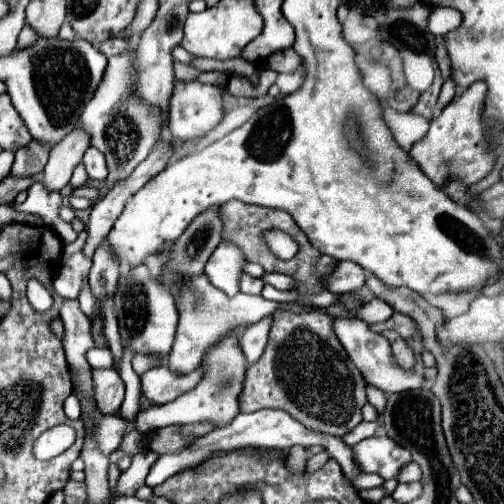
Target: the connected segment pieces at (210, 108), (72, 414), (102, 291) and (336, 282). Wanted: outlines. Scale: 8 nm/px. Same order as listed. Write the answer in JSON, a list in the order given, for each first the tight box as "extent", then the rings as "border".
[{"extent":[168,81,222,143],"border":[[[182,81],[182,89],[174,89],[170,97],[170,109],[168,109],[168,129],[172,137],[180,143],[186,143],[190,139],[204,137],[210,129],[214,129],[222,119],[222,95],[218,87],[200,83],[200,81]]]},{"extent":[64,393,80,419],"border":[[[74,393],[64,401],[64,413],[70,419],[80,419],[80,401],[78,401],[78,397]]]},{"extent":[90,241,118,301],"border":[[[104,241],[94,253],[94,265],[90,269],[90,289],[100,301],[106,295],[114,295],[118,285],[118,261],[108,253],[108,243]]]},{"extent":[328,261,366,295],"border":[[[342,261],[338,263],[338,267],[334,269],[334,273],[328,277],[328,291],[340,295],[340,293],[348,293],[350,289],[358,289],[362,287],[366,281],[366,271],[350,261]]]}]

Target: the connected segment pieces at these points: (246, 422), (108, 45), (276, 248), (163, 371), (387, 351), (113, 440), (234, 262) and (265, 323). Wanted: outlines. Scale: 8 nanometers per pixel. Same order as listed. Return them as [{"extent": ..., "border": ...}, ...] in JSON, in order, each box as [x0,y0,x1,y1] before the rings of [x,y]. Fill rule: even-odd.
[{"extent":[146,409,360,487],"border":[[[260,409],[260,411],[252,411],[252,413],[238,413],[230,425],[214,429],[212,433],[208,433],[200,439],[194,439],[184,451],[172,453],[172,455],[160,455],[156,465],[152,465],[146,481],[166,481],[174,473],[196,467],[198,463],[202,463],[204,459],[208,459],[210,455],[220,453],[220,451],[234,451],[234,449],[242,449],[242,447],[288,451],[292,445],[302,445],[302,447],[322,445],[322,447],[326,447],[330,457],[334,457],[338,461],[338,465],[344,469],[344,477],[348,479],[348,483],[354,487],[354,479],[360,475],[360,469],[356,469],[356,461],[352,461],[352,447],[346,445],[340,437],[332,437],[332,435],[324,435],[324,433],[316,433],[316,431],[306,429],[302,423],[298,423],[288,413],[278,411],[278,409]]]},{"extent":[100,37,126,57],"border":[[[112,37],[112,39],[108,39],[108,41],[104,41],[102,45],[100,45],[100,51],[106,55],[106,57],[112,57],[112,55],[118,55],[118,53],[122,53],[124,49],[126,49],[126,41],[122,39],[122,37]]]},{"extent":[264,229,298,260],"border":[[[272,229],[272,231],[264,233],[264,237],[266,237],[266,243],[271,251],[282,260],[292,259],[298,251],[298,245],[286,233]]]},{"extent":[140,365,202,405],"border":[[[160,365],[142,373],[140,379],[144,397],[152,403],[162,405],[180,397],[180,393],[186,393],[188,389],[196,387],[202,379],[202,367],[194,369],[192,373],[172,373],[172,369]]]},{"extent":[334,319,426,393],"border":[[[334,319],[334,331],[336,337],[340,339],[340,343],[344,345],[344,349],[348,351],[350,359],[354,361],[354,365],[362,371],[364,379],[368,385],[382,389],[384,393],[402,393],[402,391],[410,391],[410,389],[422,389],[426,385],[426,379],[420,371],[406,371],[400,369],[400,365],[396,365],[396,359],[392,357],[392,347],[388,345],[388,341],[372,331],[368,327],[368,323],[356,319],[356,321],[348,321],[348,319]]]},{"extent":[96,417,128,455],"border":[[[120,417],[96,419],[96,423],[98,423],[96,429],[100,429],[100,431],[96,431],[96,433],[100,433],[100,435],[96,435],[96,437],[100,439],[100,441],[98,441],[100,451],[106,453],[106,455],[110,455],[112,451],[118,449],[120,441],[122,441],[126,429],[128,429],[128,423],[126,423],[124,419],[120,419]]]},{"extent":[204,243,244,295],"border":[[[220,243],[210,255],[204,273],[208,275],[214,287],[222,289],[228,295],[234,295],[238,291],[238,277],[242,275],[242,263],[244,255],[238,247],[234,247],[232,243]]]},{"extent":[238,317,270,363],"border":[[[264,317],[262,321],[258,321],[256,325],[246,327],[240,335],[238,335],[238,345],[246,357],[246,363],[256,363],[266,347],[268,341],[268,331],[270,331],[270,317]]]}]

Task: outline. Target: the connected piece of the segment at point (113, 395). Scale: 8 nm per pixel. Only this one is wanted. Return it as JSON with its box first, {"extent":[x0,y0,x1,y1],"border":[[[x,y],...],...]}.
{"extent":[94,369,124,415],"border":[[[94,369],[94,397],[100,413],[112,415],[124,401],[124,383],[114,369]]]}

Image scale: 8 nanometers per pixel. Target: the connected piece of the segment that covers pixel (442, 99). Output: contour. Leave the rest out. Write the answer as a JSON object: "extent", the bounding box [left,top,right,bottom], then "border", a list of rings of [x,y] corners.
{"extent":[438,78,456,109],"border":[[[449,78],[447,79],[441,88],[441,92],[438,98],[438,105],[443,109],[454,98],[456,92],[456,84]]]}

